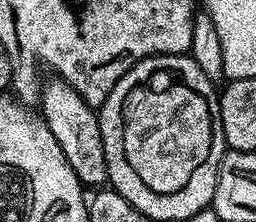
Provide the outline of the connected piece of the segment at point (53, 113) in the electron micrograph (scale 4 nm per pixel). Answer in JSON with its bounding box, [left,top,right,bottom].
[42,80,108,188]

